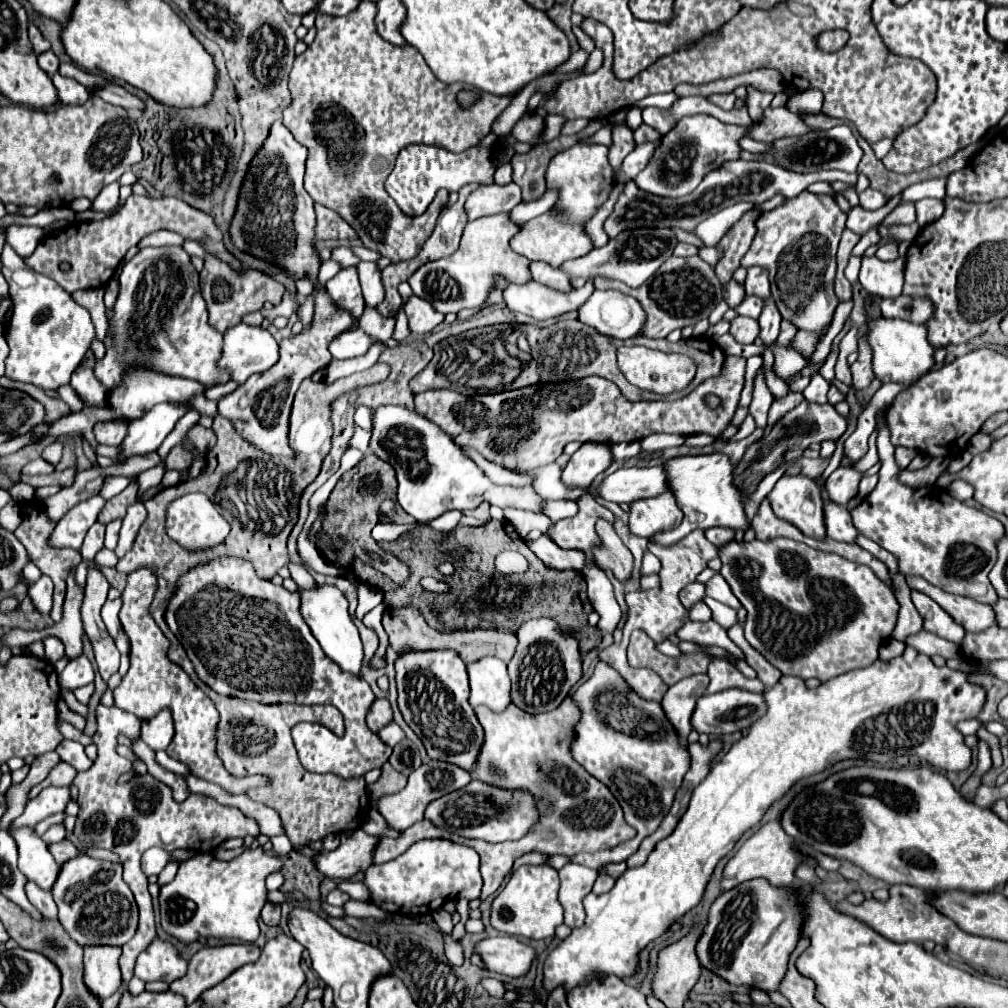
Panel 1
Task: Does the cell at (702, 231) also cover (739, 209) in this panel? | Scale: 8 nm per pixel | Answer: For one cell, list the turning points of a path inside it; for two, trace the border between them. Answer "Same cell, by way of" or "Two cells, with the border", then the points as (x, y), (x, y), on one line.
Same cell, by way of (720, 222)

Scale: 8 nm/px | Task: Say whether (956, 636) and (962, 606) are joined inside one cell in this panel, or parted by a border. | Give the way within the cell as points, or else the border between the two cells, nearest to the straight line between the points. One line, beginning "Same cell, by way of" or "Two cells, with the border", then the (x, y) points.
Two cells, with the border (911, 590), (917, 590), (917, 592), (922, 592), (929, 596), (929, 598), (932, 598), (955, 622), (961, 624), (966, 632)

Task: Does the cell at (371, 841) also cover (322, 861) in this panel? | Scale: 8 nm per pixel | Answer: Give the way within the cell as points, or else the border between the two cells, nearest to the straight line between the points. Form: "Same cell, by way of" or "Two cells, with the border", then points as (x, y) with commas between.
Same cell, by way of (348, 854)

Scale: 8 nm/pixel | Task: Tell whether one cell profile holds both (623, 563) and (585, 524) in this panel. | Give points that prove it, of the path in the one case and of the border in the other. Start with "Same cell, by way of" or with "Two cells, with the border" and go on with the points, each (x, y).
Two cells, with the border (590, 555), (592, 549), (600, 544), (595, 530), (597, 520), (603, 519), (613, 523)

